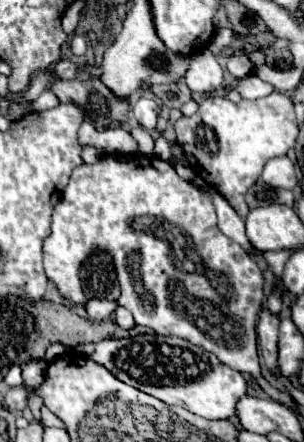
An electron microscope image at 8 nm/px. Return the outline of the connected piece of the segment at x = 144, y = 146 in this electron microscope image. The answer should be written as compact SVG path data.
M134 125L132 127L132 131L130 131L134 137L136 137L136 141L138 141L138 145L140 145L140 153L142 155L152 155L152 145L154 145L154 139L152 139L152 135L150 135L150 131L146 131L146 129L142 129L140 125Z

